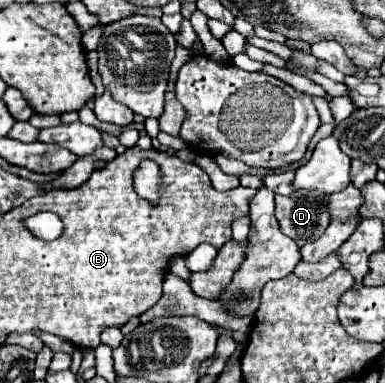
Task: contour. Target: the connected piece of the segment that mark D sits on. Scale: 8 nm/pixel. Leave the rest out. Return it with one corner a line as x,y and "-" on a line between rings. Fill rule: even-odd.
296,190
290,196
276,196
276,220
280,230
298,246
320,238
330,224
328,196
316,190

